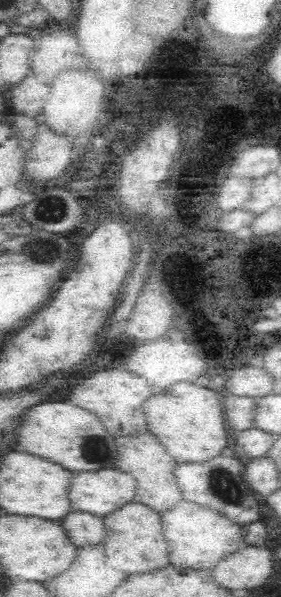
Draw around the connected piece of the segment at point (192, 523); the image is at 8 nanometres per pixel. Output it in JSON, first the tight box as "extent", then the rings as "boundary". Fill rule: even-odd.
{"extent":[160,499,242,569],"boundary":[[[180,499],[172,509],[164,511],[160,515],[162,535],[166,539],[168,559],[172,565],[182,565],[190,569],[208,569],[216,565],[222,557],[226,557],[230,551],[236,551],[242,543],[240,527],[226,517],[214,513],[208,507],[200,507],[192,501]]]}

